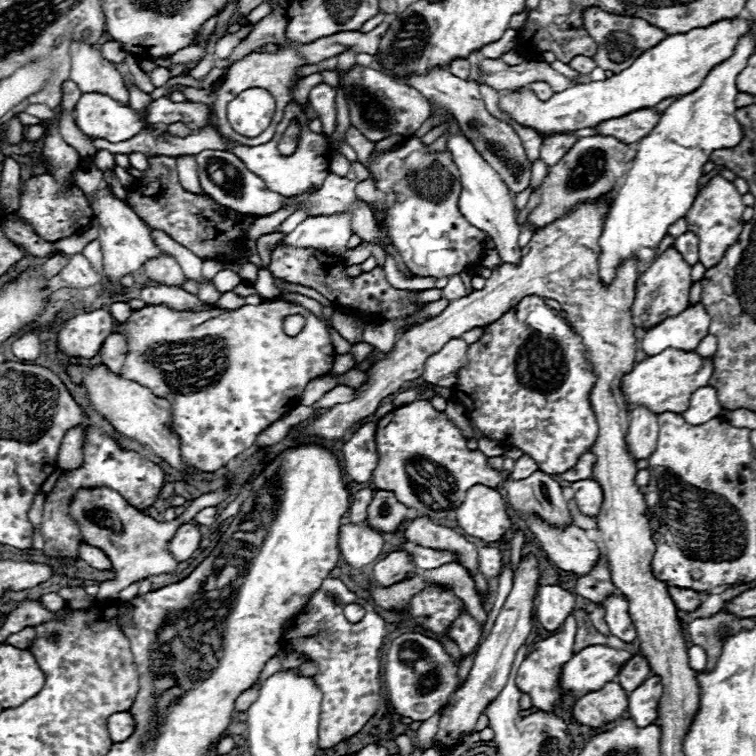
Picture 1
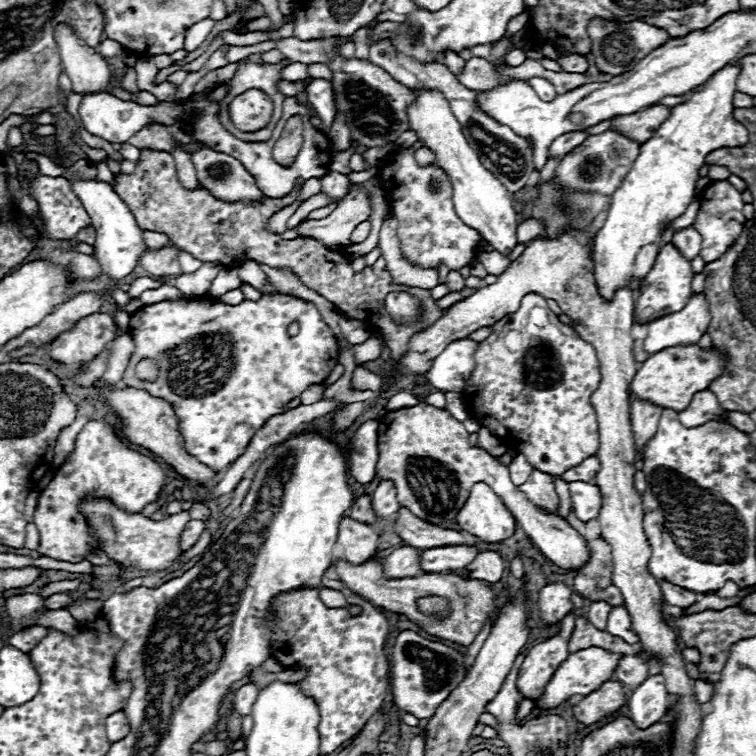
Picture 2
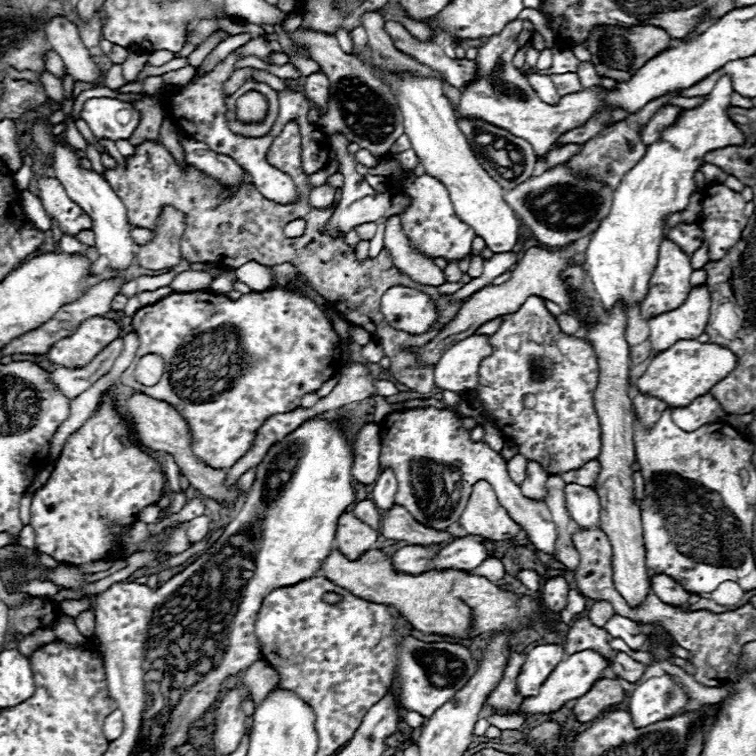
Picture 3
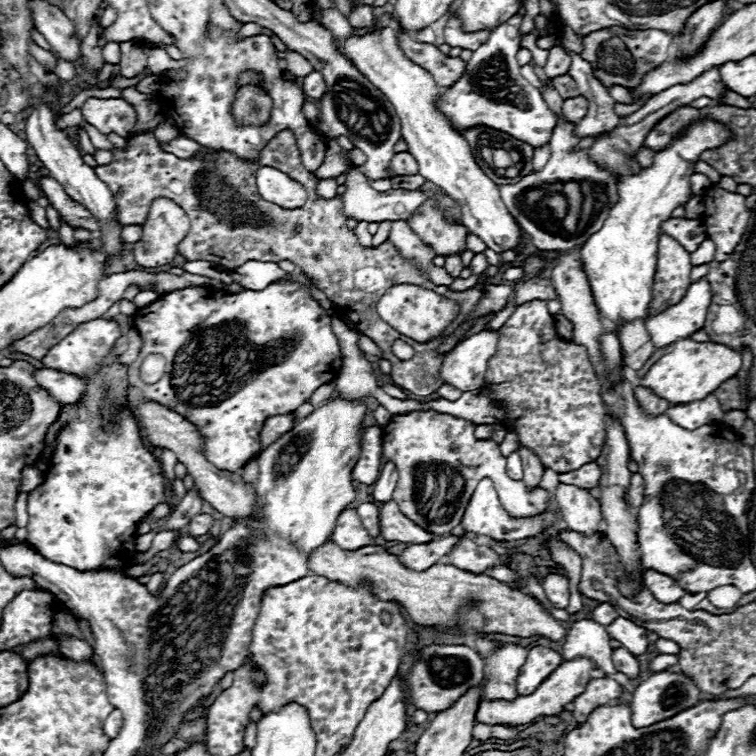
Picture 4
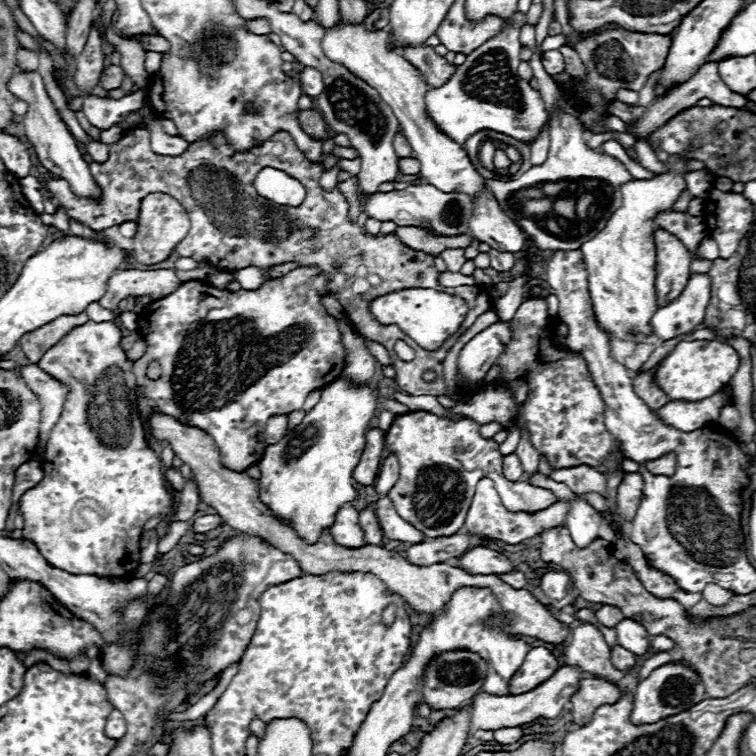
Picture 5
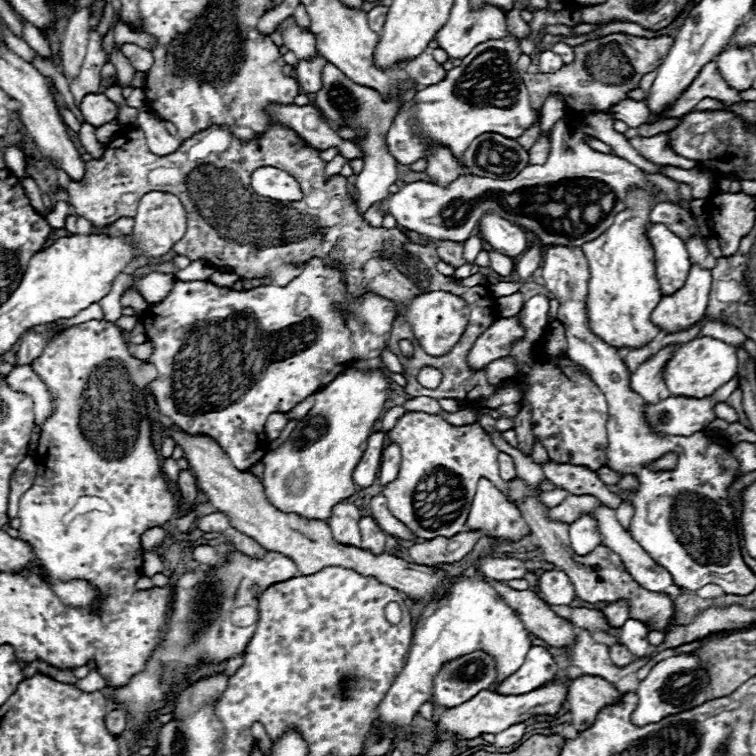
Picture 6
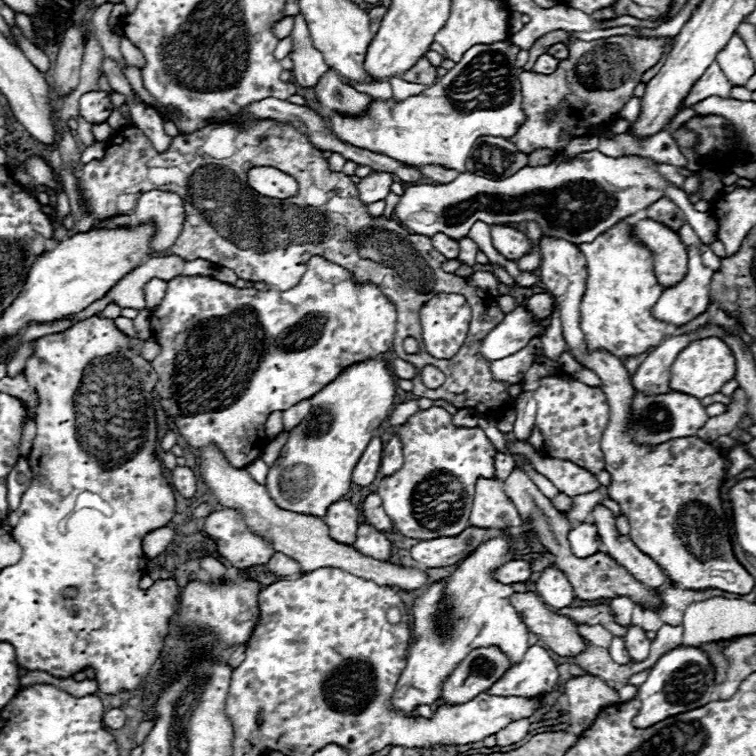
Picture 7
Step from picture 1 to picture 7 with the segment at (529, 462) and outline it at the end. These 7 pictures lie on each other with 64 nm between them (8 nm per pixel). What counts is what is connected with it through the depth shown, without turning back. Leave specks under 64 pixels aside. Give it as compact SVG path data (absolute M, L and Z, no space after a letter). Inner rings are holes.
M496 454L496 476L498 480L506 480L514 470L514 458L510 454Z

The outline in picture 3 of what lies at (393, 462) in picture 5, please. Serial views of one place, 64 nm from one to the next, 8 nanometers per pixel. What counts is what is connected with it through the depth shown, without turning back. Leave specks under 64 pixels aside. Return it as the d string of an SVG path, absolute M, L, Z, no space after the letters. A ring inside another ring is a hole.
M386 470L386 472L380 474L380 478L374 484L372 500L374 500L376 508L386 512L386 510L390 510L396 504L394 496L396 496L396 478L394 478L392 470Z

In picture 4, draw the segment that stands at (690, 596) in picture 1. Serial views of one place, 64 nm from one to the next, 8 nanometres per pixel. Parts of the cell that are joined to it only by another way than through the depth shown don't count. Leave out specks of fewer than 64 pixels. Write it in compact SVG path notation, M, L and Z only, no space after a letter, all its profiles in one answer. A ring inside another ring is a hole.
M644 570L642 580L644 580L644 586L654 594L654 598L664 604L678 602L682 596L686 596L684 588L680 588L676 580L672 580L670 576L660 576L660 572Z

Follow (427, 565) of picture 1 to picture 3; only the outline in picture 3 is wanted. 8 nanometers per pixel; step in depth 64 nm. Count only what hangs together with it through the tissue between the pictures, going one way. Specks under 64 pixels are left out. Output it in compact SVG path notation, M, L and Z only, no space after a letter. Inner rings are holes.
M470 538L454 540L440 548L440 552L432 558L430 568L460 568L466 572L472 572L484 558L488 556L486 548Z

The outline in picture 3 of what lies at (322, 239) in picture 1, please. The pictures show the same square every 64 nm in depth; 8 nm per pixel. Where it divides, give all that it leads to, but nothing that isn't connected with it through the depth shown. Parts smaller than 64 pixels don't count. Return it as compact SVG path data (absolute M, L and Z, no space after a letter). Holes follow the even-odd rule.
M336 132L336 134L328 136L328 140L330 140L332 150L336 152L338 160L340 160L340 172L342 172L344 178L346 178L346 180L344 180L342 194L340 194L338 208L334 210L332 218L330 218L328 224L326 224L328 236L336 238L338 234L348 234L352 228L356 228L356 226L360 226L360 224L364 224L364 222L378 222L378 220L382 220L382 218L386 220L386 218L390 218L390 216L400 214L400 210L408 204L408 198L406 198L406 196L400 196L400 194L394 192L394 190L388 190L388 192L384 192L384 194L374 192L374 190L368 186L368 182L354 170L354 156L348 154L348 150L346 150L346 146L350 144L348 138L346 138L342 132Z

